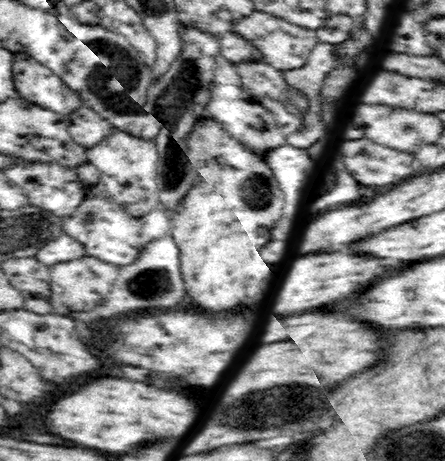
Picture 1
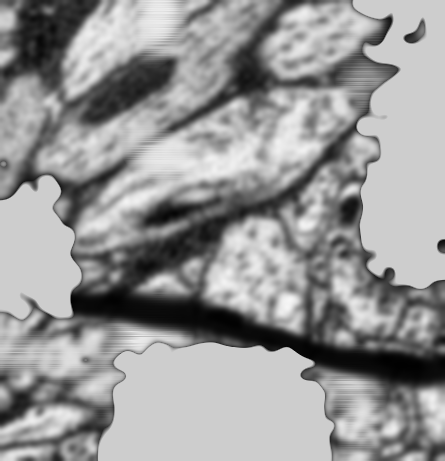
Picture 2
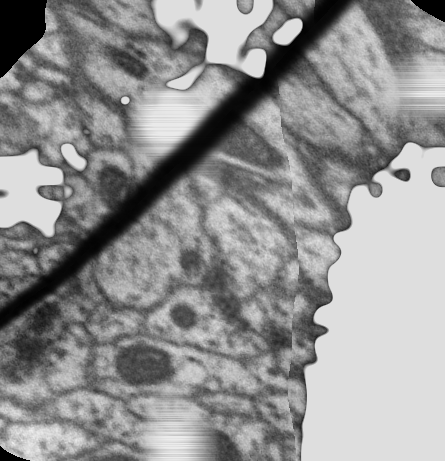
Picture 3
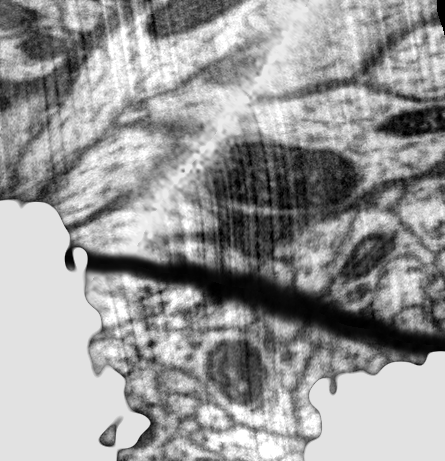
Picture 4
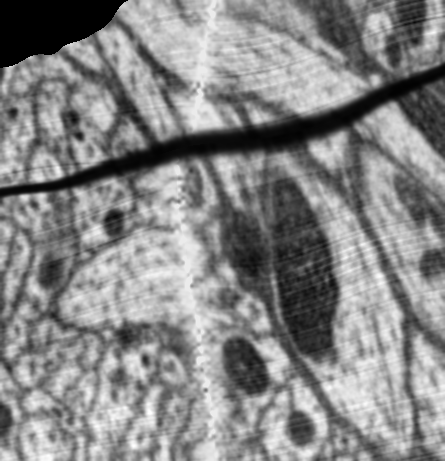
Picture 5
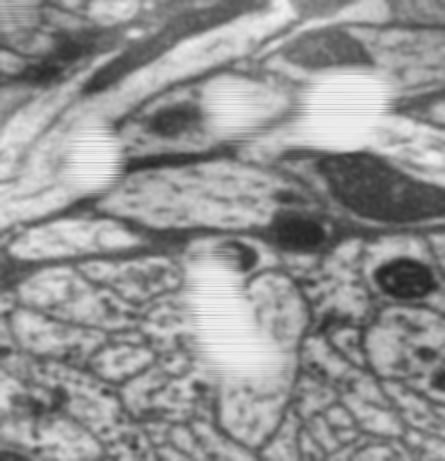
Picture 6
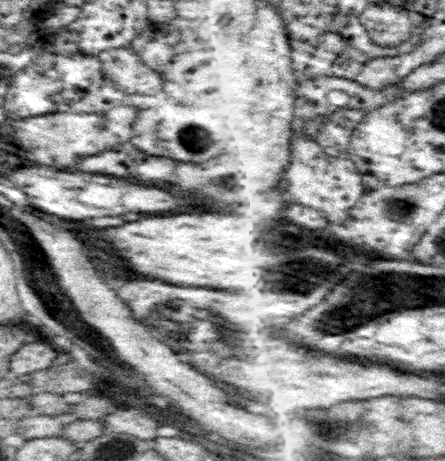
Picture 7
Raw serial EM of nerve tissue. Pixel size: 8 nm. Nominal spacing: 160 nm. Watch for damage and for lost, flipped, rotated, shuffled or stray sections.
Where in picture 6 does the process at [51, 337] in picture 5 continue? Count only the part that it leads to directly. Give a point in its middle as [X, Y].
[281, 451]

